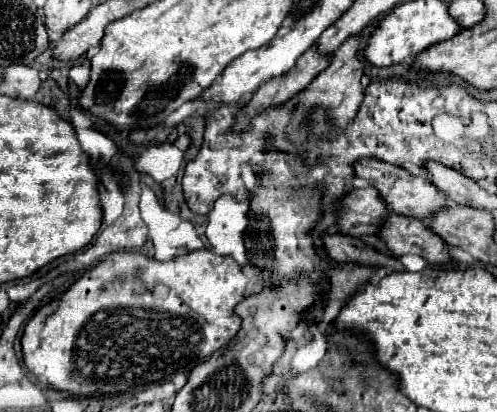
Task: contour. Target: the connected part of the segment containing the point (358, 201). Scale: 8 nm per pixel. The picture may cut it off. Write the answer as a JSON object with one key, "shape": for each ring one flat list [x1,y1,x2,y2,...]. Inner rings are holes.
{"shape":[[355,188,341,204,339,228,343,234,355,238,377,236,387,216,389,208,375,188]]}

